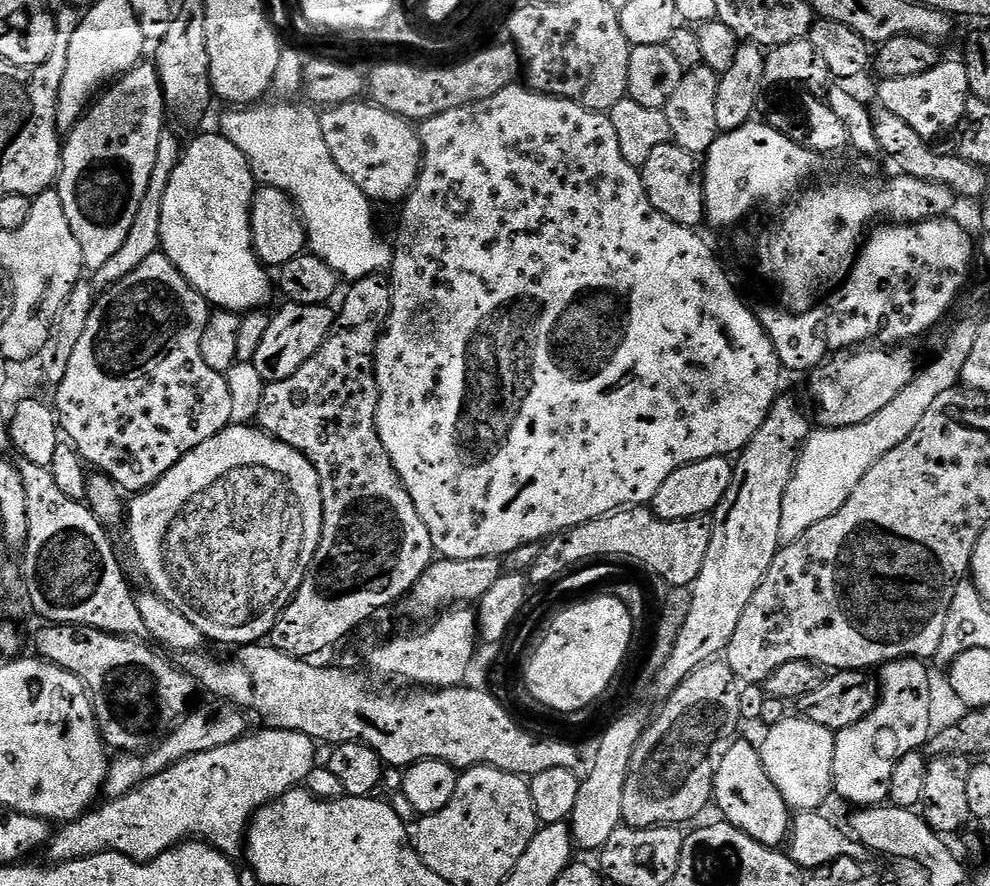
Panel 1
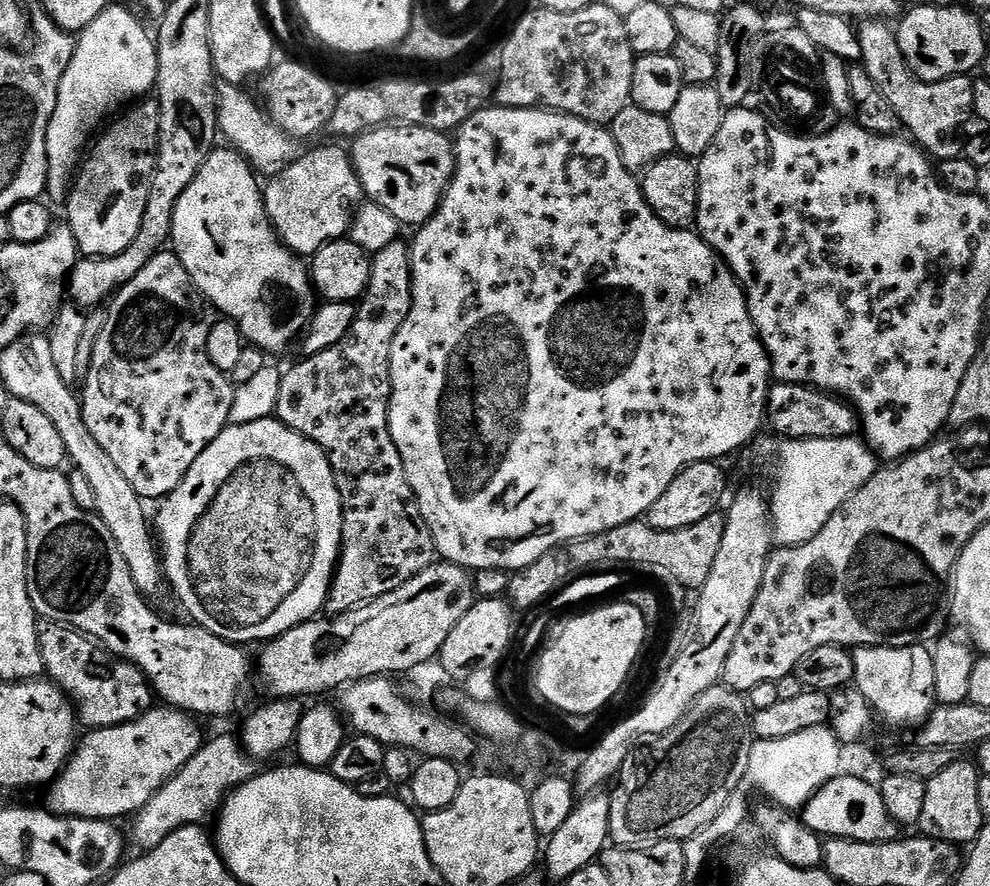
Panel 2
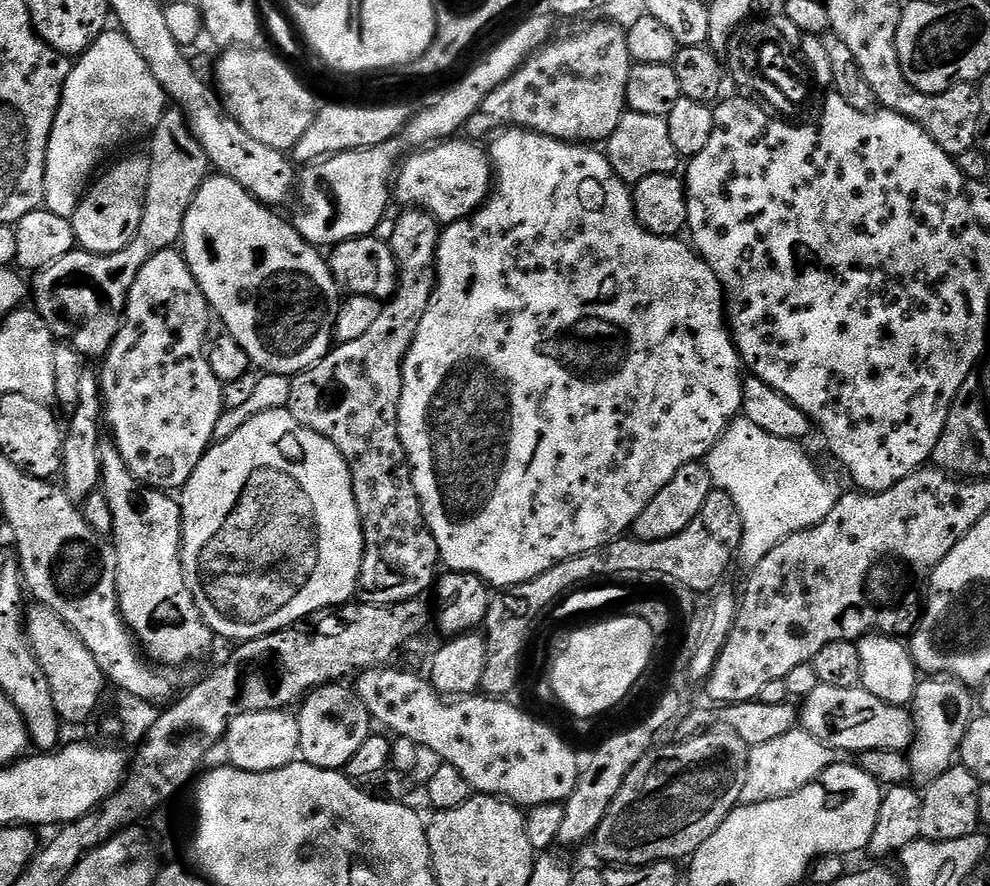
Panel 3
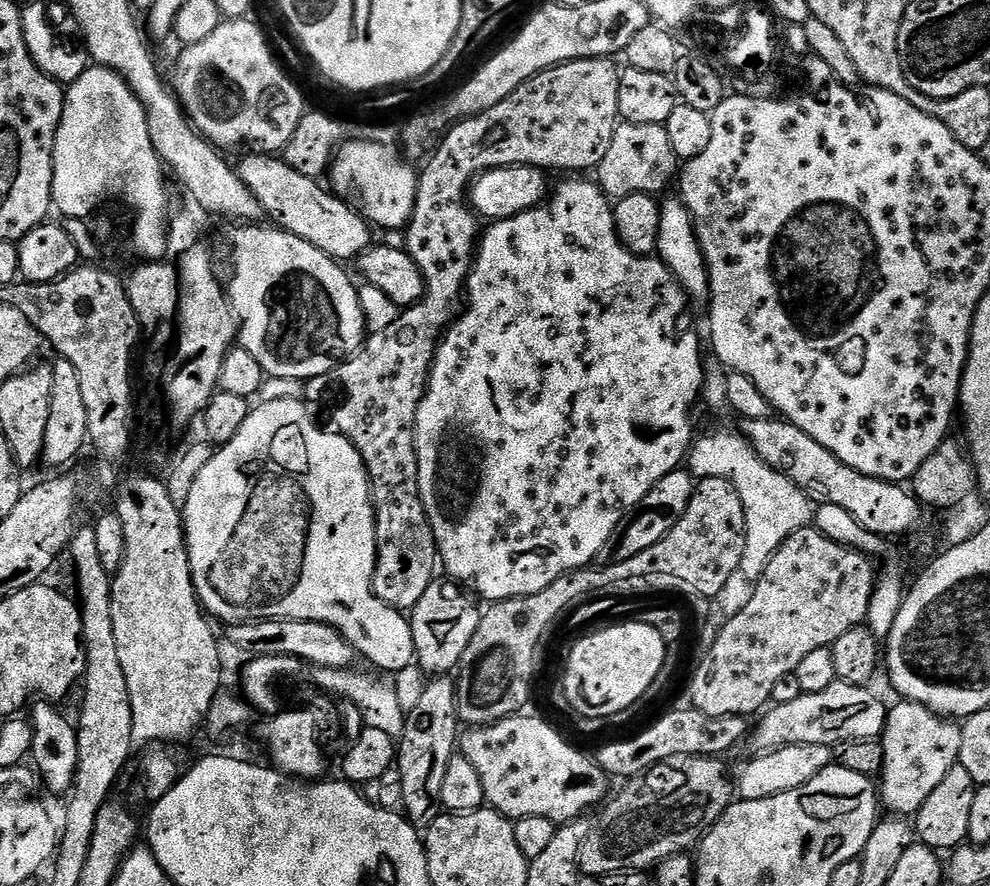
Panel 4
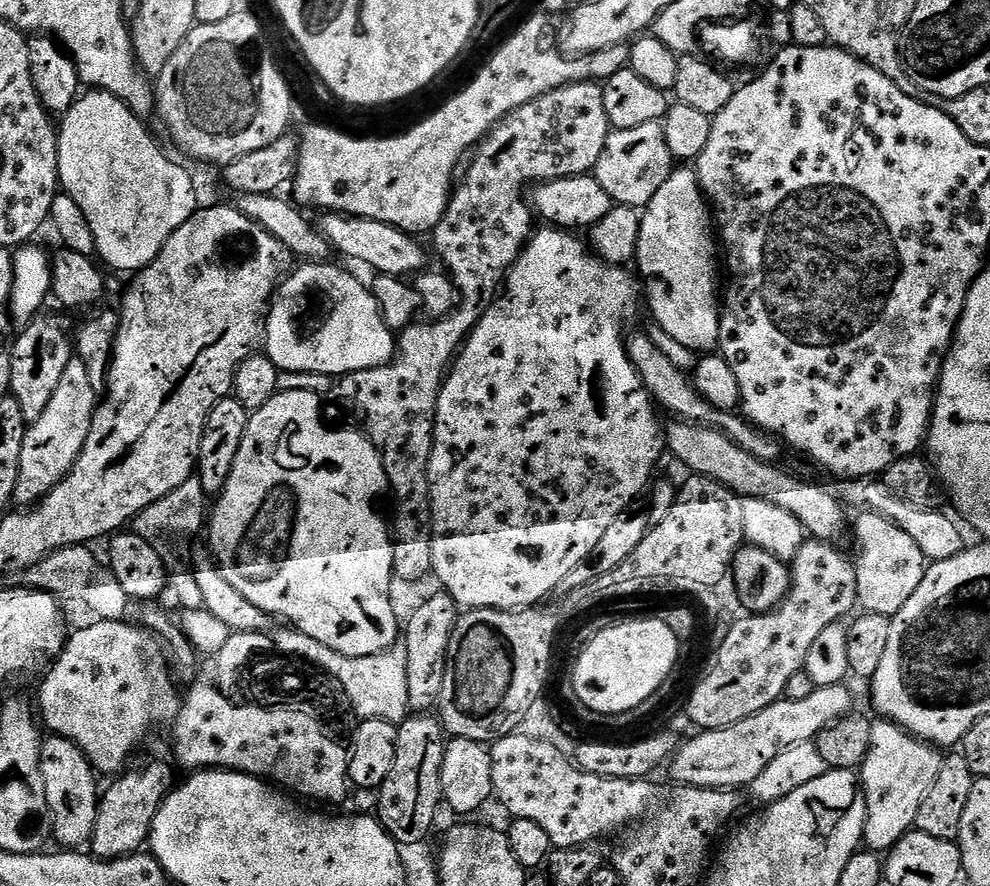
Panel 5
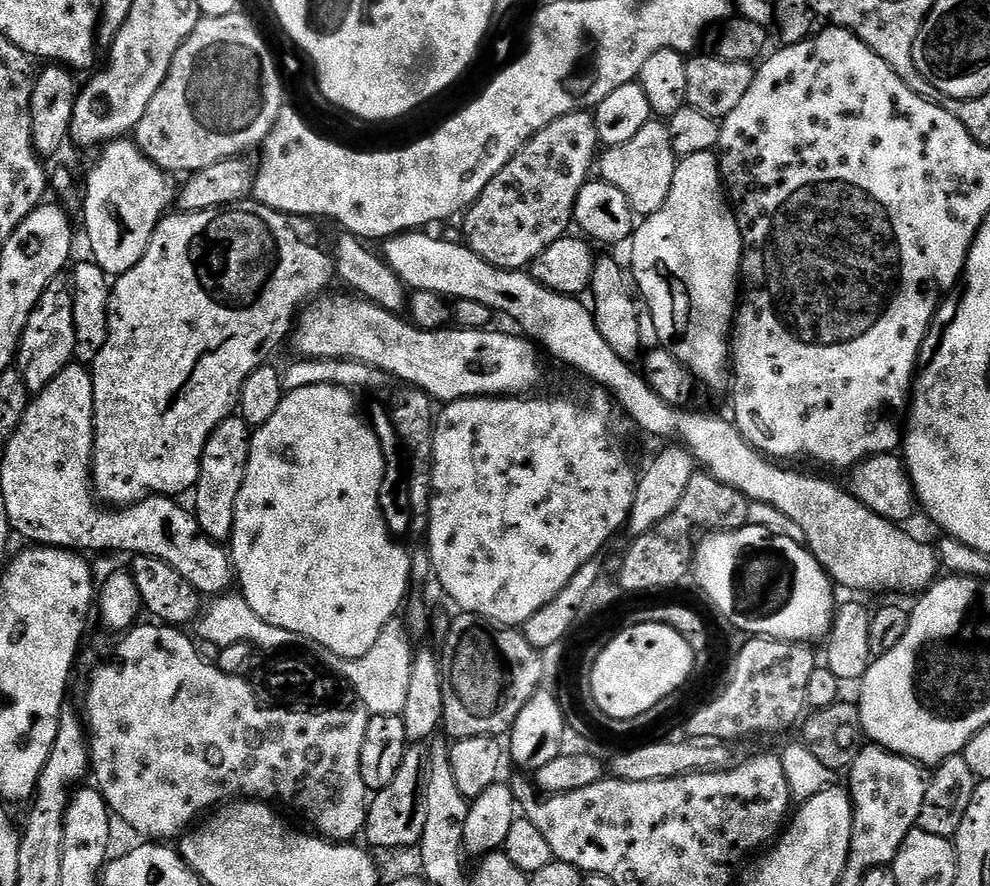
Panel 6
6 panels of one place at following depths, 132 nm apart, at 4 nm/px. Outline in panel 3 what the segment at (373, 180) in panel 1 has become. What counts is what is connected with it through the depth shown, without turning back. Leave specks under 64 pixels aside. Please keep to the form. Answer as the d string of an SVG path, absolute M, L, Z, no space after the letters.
M460 139L442 140L405 155L394 176L395 203L429 212L444 226L465 220L469 214L483 208L494 192L494 165L489 153L476 145L479 143Z

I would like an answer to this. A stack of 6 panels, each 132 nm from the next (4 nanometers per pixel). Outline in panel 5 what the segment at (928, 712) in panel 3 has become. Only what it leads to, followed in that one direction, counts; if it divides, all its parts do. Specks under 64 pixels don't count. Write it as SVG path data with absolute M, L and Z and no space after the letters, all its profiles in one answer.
M872 720L870 750L858 769L858 780L866 802L862 844L867 851L887 854L906 833L915 829L918 810L926 794L930 794L930 786L934 786L943 761L939 747L919 740L891 720Z

